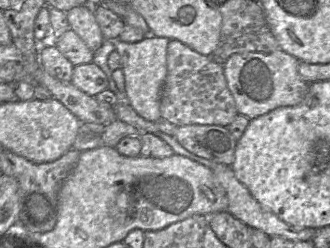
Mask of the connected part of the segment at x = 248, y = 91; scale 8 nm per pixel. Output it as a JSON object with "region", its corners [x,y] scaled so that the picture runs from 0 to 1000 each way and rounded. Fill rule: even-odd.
{"region":[[[855,202],[815,218],[739,210],[700,222],[676,262],[676,290],[721,460],[761,484],[842,431],[903,423],[939,343],[906,302],[903,258],[897,234]]]}

